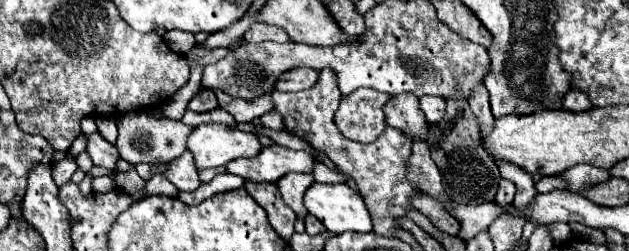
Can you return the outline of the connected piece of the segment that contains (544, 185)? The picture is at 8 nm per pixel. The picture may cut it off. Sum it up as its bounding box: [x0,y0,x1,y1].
[535,175,564,193]

